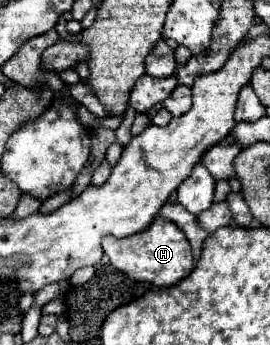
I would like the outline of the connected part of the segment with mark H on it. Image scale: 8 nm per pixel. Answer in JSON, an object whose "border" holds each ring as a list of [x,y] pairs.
{"border":[[[160,216],[146,230],[132,234],[128,238],[106,236],[102,240],[102,248],[104,248],[106,260],[114,268],[118,268],[126,276],[130,276],[132,280],[150,282],[150,284],[164,286],[164,288],[186,278],[194,268],[190,244],[188,244],[184,232],[178,226],[174,226],[170,220],[164,220]]]}

